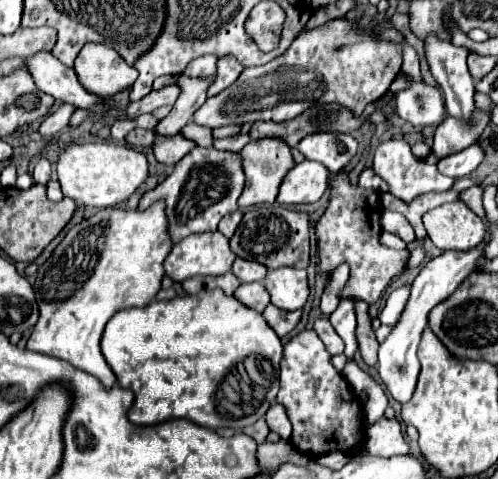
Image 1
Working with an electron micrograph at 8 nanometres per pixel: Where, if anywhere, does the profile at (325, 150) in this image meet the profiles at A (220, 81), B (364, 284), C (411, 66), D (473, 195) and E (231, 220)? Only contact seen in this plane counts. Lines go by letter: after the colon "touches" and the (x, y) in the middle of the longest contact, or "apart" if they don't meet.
A: apart
B: touches (337, 171)
C: apart
D: apart
E: apart

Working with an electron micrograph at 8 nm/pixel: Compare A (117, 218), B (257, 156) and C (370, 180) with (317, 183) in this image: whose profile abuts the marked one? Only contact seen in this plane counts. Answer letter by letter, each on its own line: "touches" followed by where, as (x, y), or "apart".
A: apart
B: touches (281, 182)
C: apart

